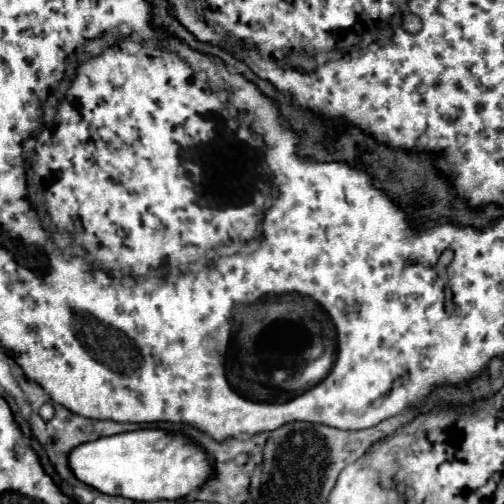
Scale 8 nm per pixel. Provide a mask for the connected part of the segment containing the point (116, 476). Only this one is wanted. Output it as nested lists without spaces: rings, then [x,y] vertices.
[[[138,429],[82,443],[68,455],[68,465],[78,481],[132,501],[182,499],[212,475],[212,463],[202,447],[162,429]]]

